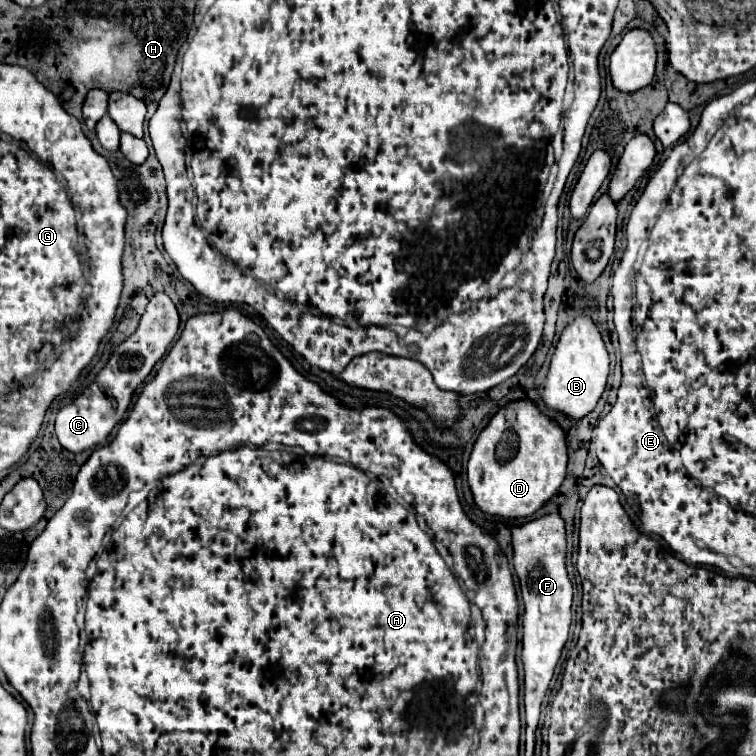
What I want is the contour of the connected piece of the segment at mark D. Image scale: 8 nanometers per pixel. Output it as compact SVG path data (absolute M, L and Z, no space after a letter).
M519 400L501 408L479 434L467 464L467 482L481 512L519 520L535 514L549 502L565 480L565 468L565 432L551 418L543 416L537 404Z

